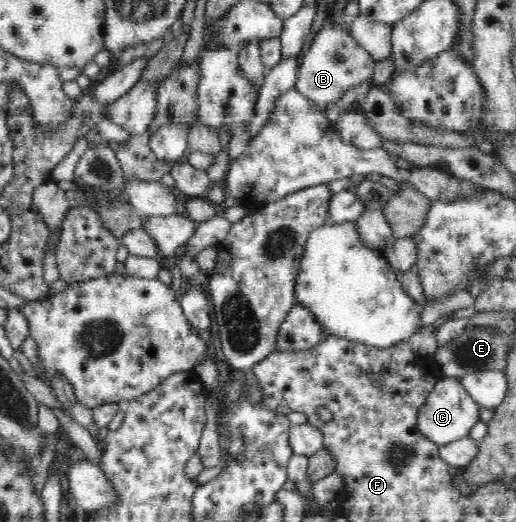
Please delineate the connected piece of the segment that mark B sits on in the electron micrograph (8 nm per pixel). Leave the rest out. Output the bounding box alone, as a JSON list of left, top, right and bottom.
[295,19,389,108]

